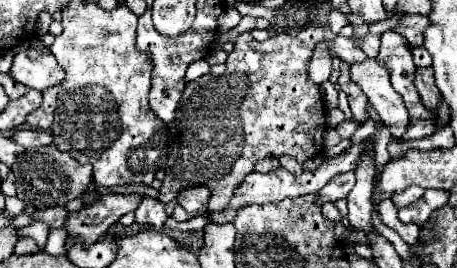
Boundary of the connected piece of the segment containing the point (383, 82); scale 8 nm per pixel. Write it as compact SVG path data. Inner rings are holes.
M366 58L364 62L350 66L350 76L354 84L358 84L368 96L384 124L390 126L392 136L400 138L404 134L404 128L408 126L408 112L402 96L390 84L388 70L380 68L374 58Z

